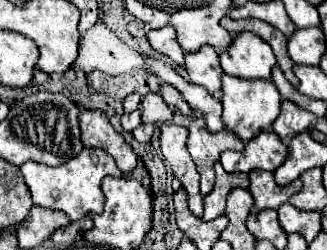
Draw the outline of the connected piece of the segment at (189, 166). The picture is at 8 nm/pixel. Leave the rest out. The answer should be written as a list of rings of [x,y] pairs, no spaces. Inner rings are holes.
[[[162,125],[160,127],[162,155],[168,161],[168,165],[172,167],[174,175],[184,185],[184,189],[188,193],[190,211],[196,217],[202,217],[202,195],[198,191],[198,171],[186,149],[186,137],[188,137],[186,127],[180,127],[180,125]]]

